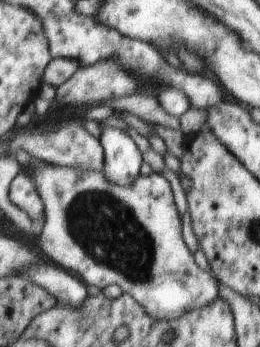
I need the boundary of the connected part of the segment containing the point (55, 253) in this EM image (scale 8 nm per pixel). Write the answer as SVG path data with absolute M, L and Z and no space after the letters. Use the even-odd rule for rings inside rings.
M53 164L31 166L25 169L25 171L32 178L35 188L39 190L39 196L43 199L44 208L46 209L44 226L42 226L42 231L37 236L37 249L50 262L57 264L69 273L77 275L86 285L96 286L100 290L110 285L119 286L123 294L129 294L138 304L143 305L144 312L147 312L148 316L155 317L159 321L178 320L181 316L187 315L188 312L192 312L196 308L204 308L204 306L212 304L219 297L218 281L211 273L198 268L198 265L194 262L194 256L190 254L190 250L184 244L182 226L180 226L182 222L180 222L180 216L178 216L178 210L176 210L176 204L174 204L172 188L170 188L168 180L164 180L164 176L160 173L153 172L149 176L140 174L134 180L134 184L130 184L130 186L116 186L116 184L108 182L103 171L98 172L81 168L61 167Z

